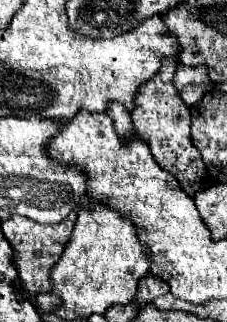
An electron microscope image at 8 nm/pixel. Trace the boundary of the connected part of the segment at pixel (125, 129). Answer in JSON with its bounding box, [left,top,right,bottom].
[107,102,133,142]

